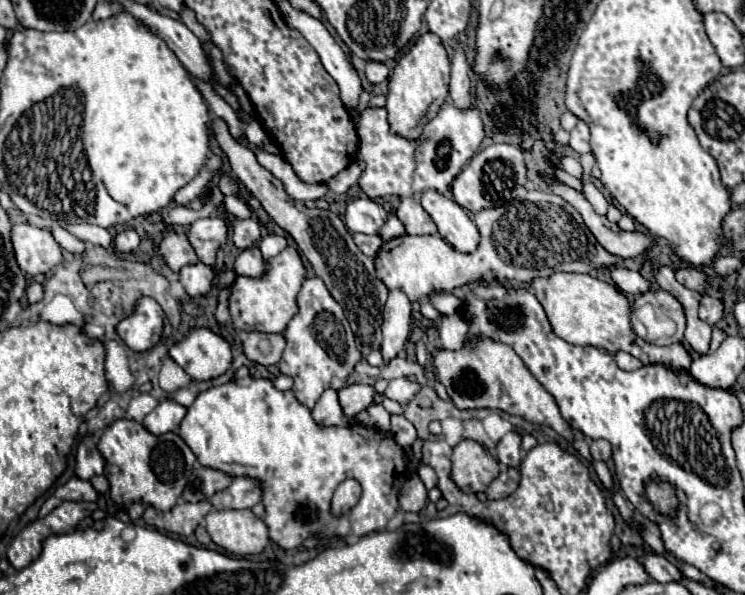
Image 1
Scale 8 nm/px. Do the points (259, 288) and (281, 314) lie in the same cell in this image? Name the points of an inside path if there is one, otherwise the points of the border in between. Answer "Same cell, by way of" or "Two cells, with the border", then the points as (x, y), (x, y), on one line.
Same cell, by way of (266, 302)

